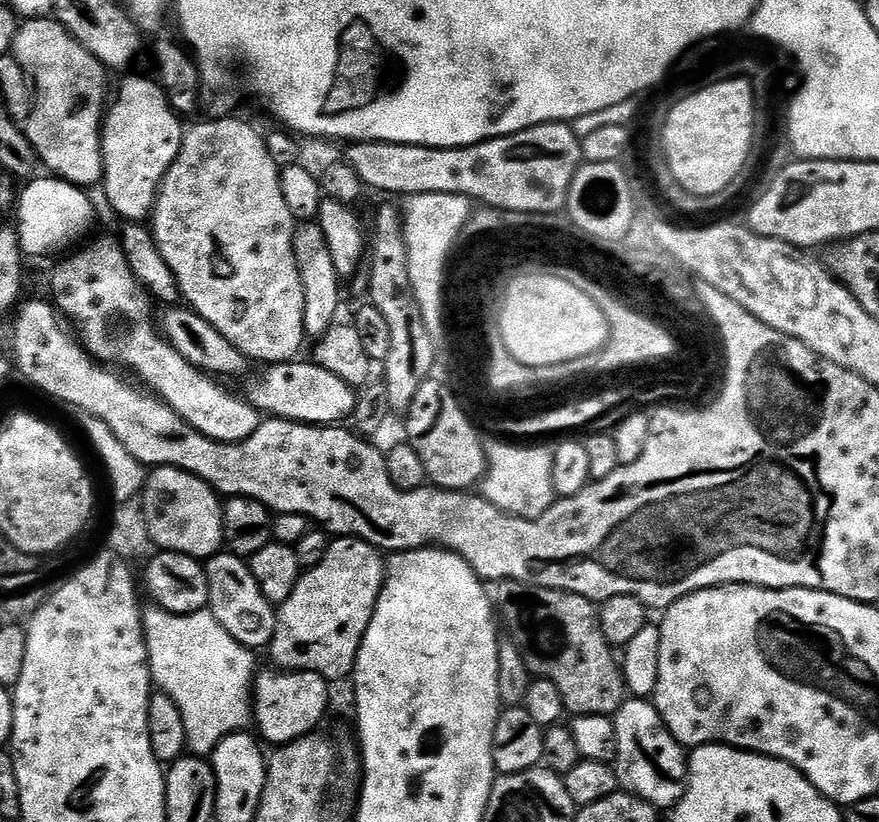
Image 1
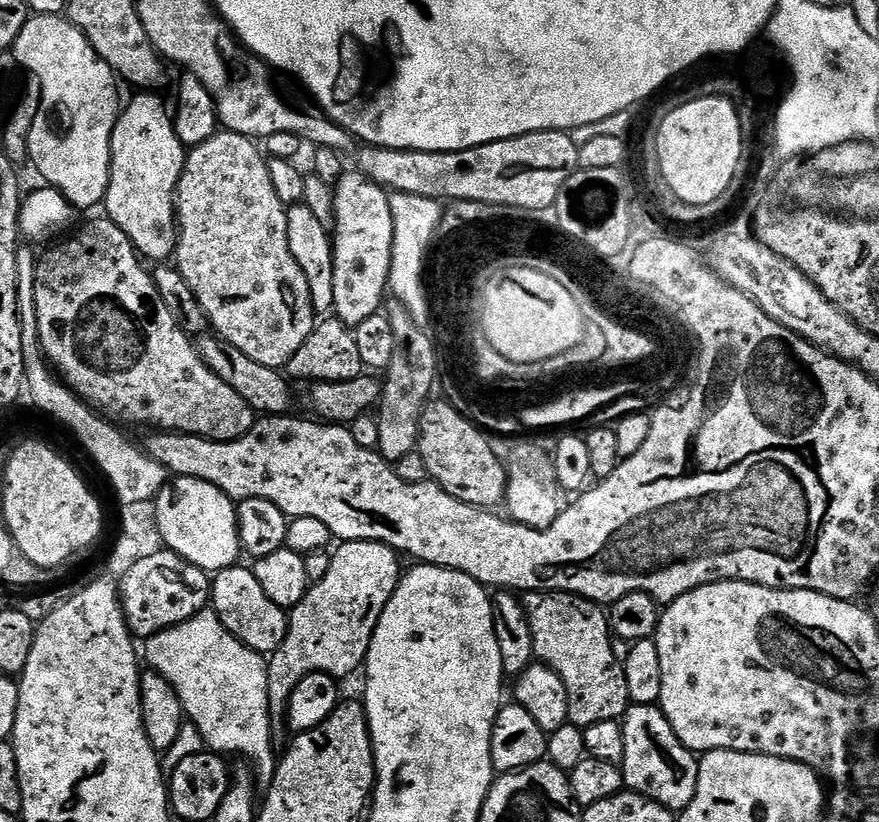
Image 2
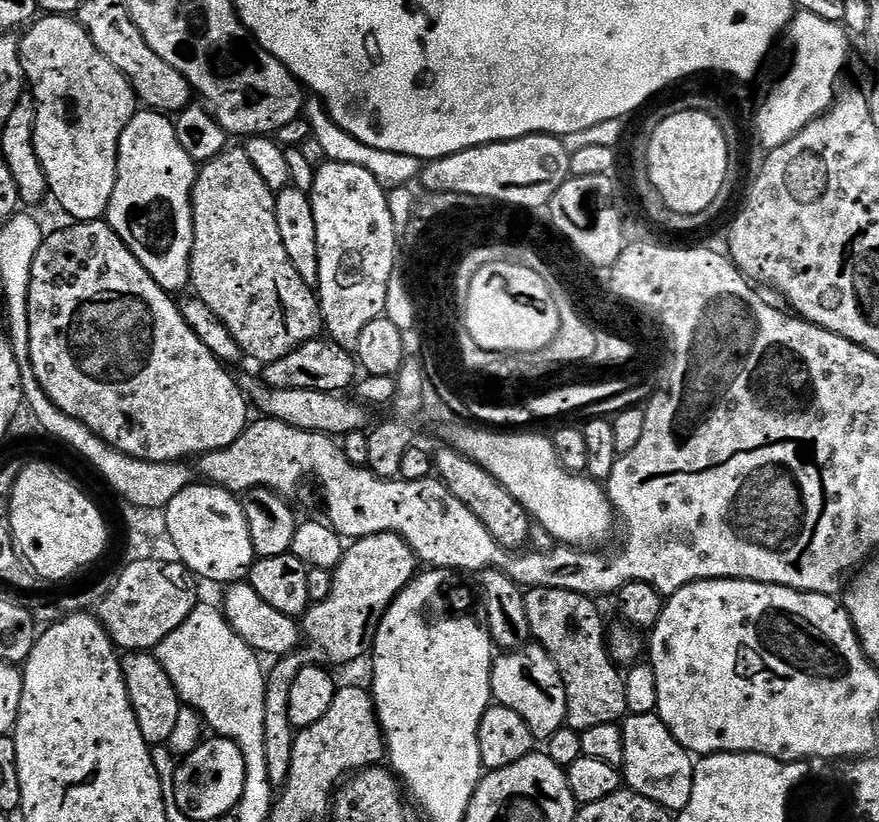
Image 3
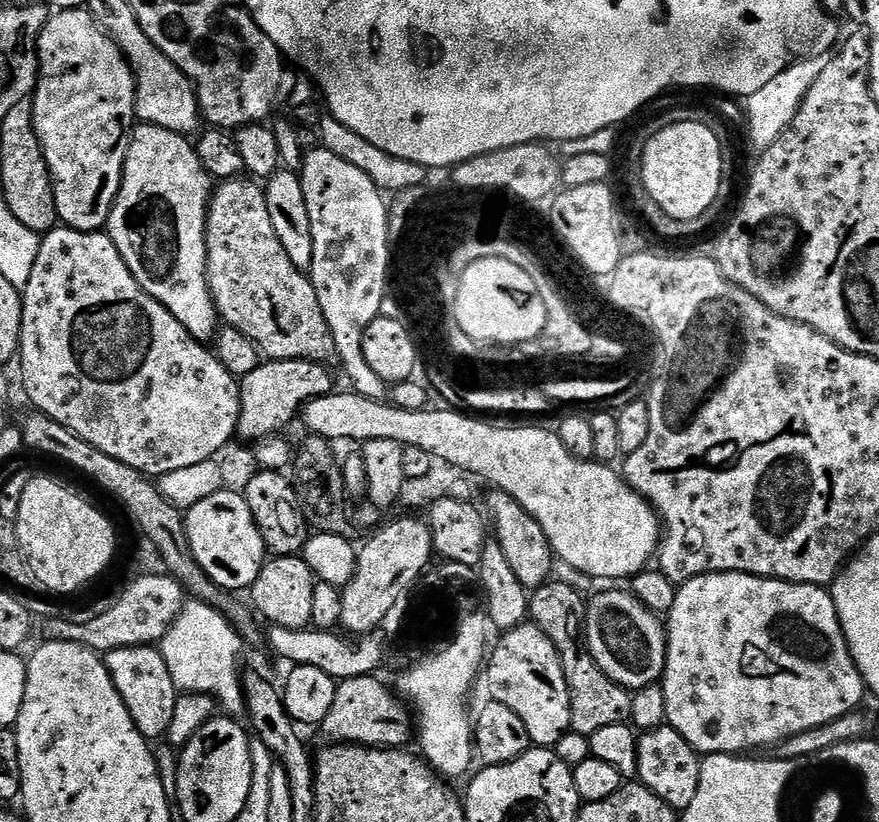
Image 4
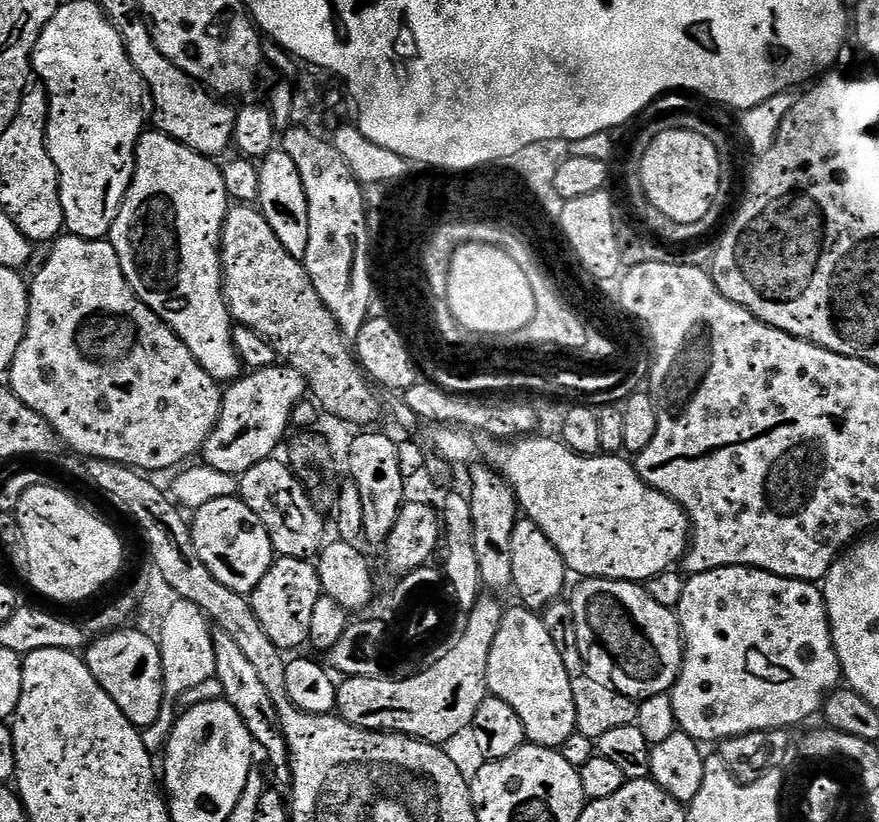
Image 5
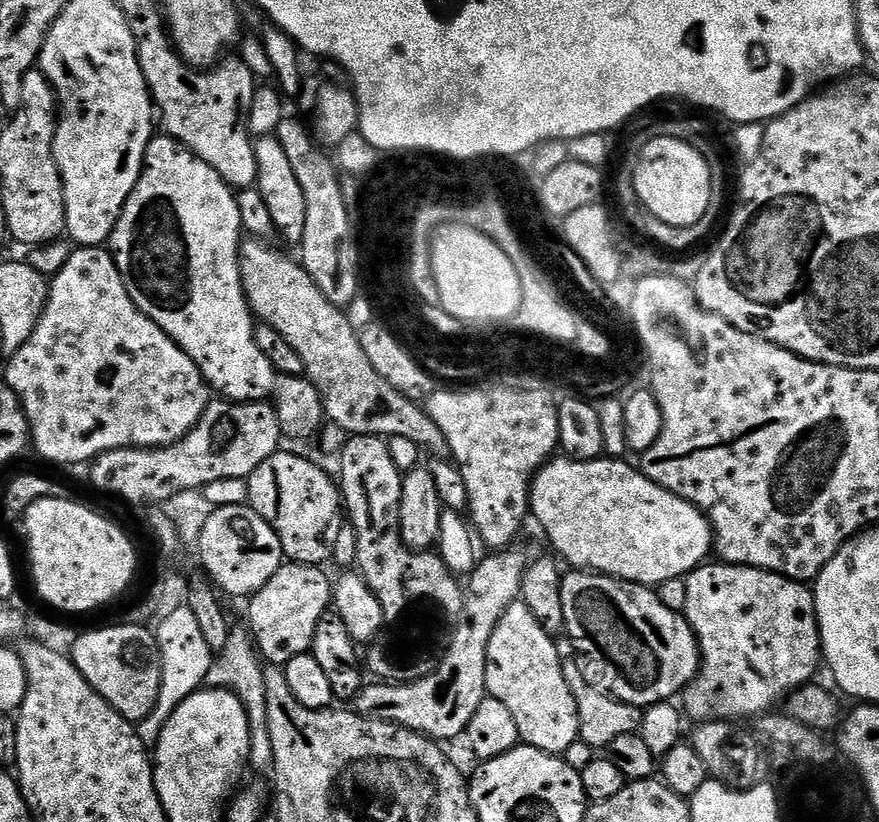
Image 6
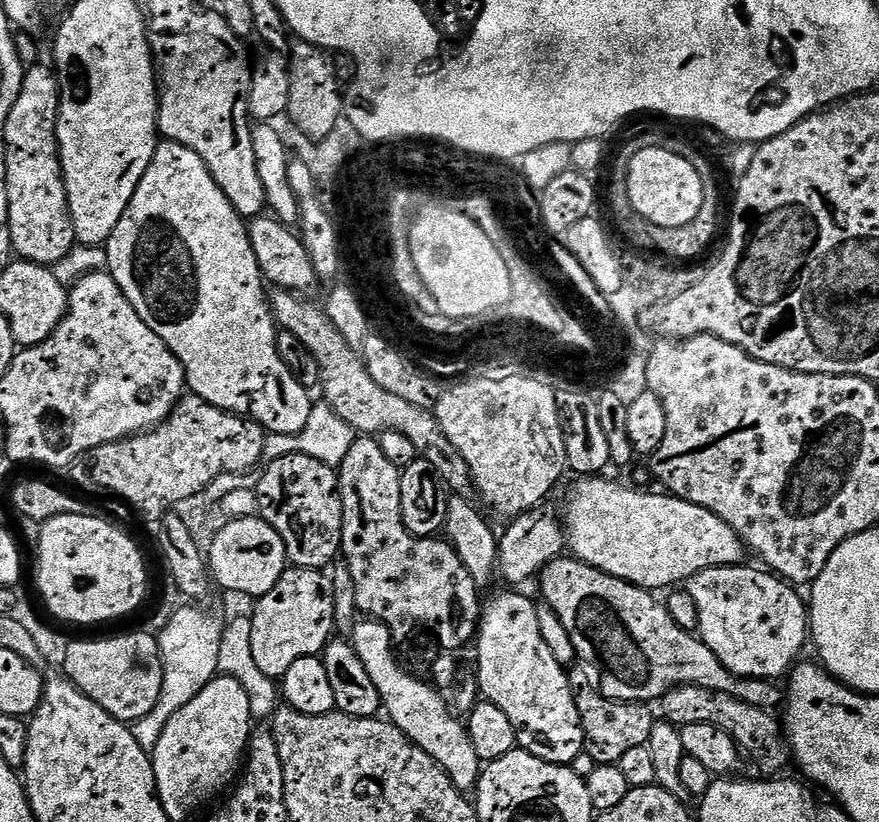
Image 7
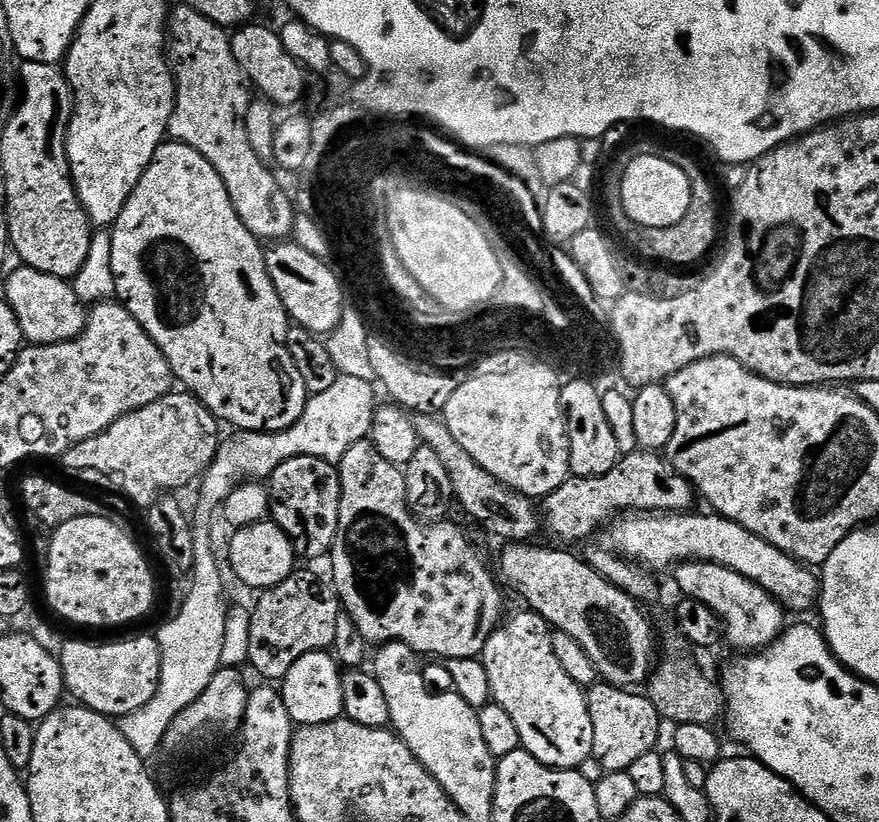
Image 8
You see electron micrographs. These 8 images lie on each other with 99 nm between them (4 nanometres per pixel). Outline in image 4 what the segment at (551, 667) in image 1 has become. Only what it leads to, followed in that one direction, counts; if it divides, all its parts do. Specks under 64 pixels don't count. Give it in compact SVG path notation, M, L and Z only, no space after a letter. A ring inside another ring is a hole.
M549 582L535 589L530 596L530 620L550 638L558 658L562 662L562 674L570 690L571 731L581 738L603 730L606 726L627 724L632 719L632 692L615 684L594 662L588 653L584 638L585 597L580 597L568 584Z

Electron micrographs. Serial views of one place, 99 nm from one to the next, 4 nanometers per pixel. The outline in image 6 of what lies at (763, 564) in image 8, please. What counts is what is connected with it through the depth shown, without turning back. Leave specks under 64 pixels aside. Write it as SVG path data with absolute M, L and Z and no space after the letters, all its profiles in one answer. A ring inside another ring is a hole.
M556 458L544 465L536 473L532 481L532 491L530 493L530 512L538 523L544 527L544 532L548 535L548 540L560 551L561 561L569 560L571 567L576 570L591 570L597 574L614 576L618 580L623 580L629 584L643 584L645 586L655 586L666 582L670 578L679 576L687 577L689 572L699 568L701 564L709 559L714 548L714 537L712 535L712 525L708 522L708 517L700 509L695 508L690 502L678 498L670 490L658 486L650 478L646 478L639 467L628 465L629 461L624 458L601 458L598 460L574 460L571 458Z

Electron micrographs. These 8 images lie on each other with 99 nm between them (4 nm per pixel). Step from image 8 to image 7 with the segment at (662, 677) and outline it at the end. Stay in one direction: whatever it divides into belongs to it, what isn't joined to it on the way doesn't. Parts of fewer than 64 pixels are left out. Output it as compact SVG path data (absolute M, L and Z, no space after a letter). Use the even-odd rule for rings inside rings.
M685 684L677 686L665 694L659 701L658 707L664 711L663 719L667 723L677 726L691 726L693 722L710 722L718 726L718 730L726 730L730 738L734 738L741 749L761 768L763 775L776 778L787 764L790 764L790 749L784 738L781 723L776 720L771 711L755 708L733 696L721 692L712 692L698 684Z

